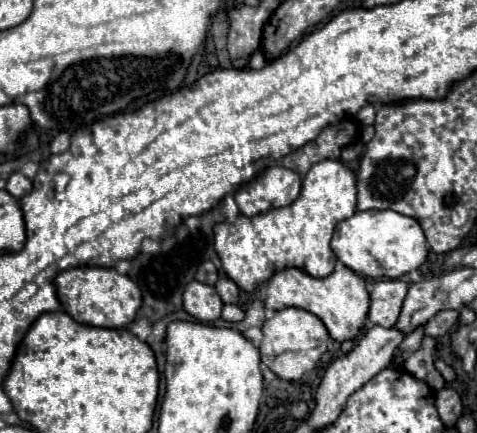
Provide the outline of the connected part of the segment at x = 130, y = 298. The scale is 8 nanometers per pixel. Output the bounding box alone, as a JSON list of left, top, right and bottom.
[57,267,141,329]

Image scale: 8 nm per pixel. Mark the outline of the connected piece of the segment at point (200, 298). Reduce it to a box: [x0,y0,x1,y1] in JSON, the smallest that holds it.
[183,281,223,323]

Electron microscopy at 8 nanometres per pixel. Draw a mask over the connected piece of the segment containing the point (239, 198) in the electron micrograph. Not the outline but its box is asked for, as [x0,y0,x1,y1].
[235,165,301,217]

